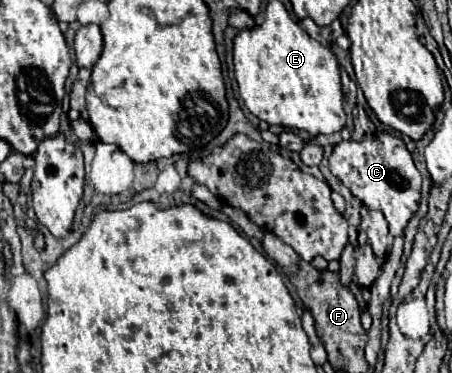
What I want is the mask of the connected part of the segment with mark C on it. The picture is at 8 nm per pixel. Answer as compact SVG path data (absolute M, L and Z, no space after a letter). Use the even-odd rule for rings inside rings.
M381 131L377 135L367 135L357 141L341 141L335 145L329 157L329 169L339 177L351 193L361 199L369 209L377 209L385 215L391 235L401 235L407 221L413 217L421 195L421 173L417 171L411 153L407 151L401 137Z

